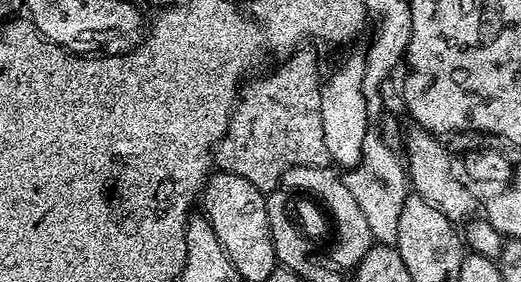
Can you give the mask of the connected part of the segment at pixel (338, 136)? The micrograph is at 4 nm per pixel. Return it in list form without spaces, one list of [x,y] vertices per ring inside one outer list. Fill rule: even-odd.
[[[363,55],[352,56],[332,77],[320,85],[322,94],[322,134],[326,137],[326,150],[329,161],[341,169],[355,168],[362,158],[362,142],[370,130],[366,94],[362,92],[364,77]]]

